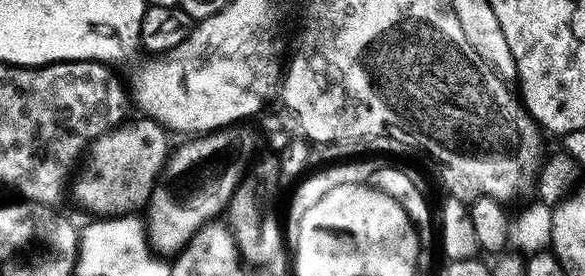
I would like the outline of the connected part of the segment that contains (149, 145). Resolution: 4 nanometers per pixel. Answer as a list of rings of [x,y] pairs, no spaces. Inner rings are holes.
[[[145,115],[139,118],[139,121],[127,119],[118,128],[101,133],[89,142],[85,154],[86,166],[74,185],[74,197],[94,215],[105,215],[107,218],[134,215],[150,200],[150,193],[172,144],[166,138],[167,130],[158,122]]]

